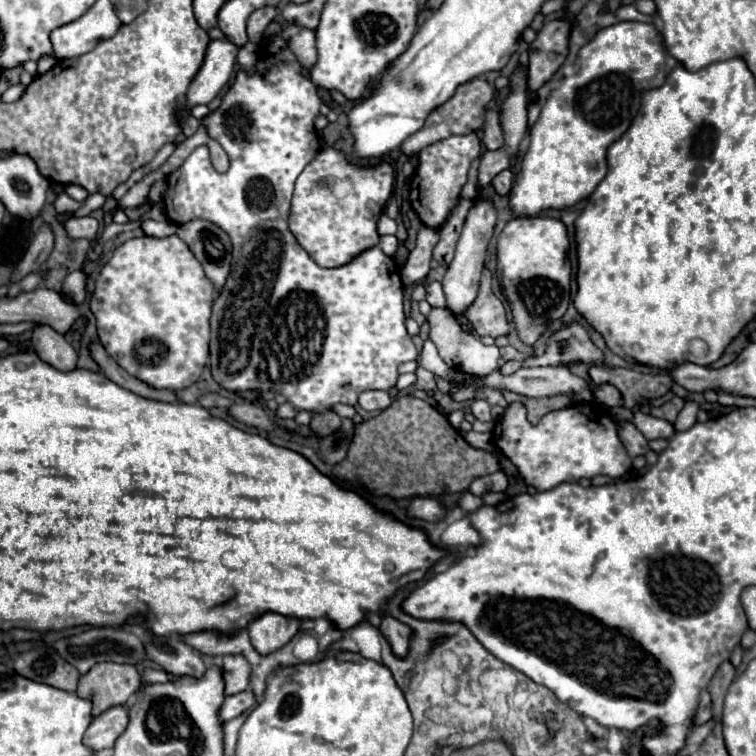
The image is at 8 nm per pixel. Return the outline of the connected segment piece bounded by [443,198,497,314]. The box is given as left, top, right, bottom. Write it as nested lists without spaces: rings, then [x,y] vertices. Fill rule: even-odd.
[[[479,198],[475,200],[473,208],[467,214],[463,232],[459,236],[457,242],[457,250],[455,250],[455,258],[447,268],[447,274],[443,278],[443,292],[445,292],[445,300],[447,300],[447,308],[453,314],[461,314],[465,312],[465,308],[475,300],[477,296],[477,288],[479,288],[479,280],[481,280],[481,270],[483,270],[483,262],[485,262],[485,252],[489,246],[489,240],[493,236],[493,228],[495,228],[495,220],[497,220],[497,210],[493,206],[493,202],[489,198]]]

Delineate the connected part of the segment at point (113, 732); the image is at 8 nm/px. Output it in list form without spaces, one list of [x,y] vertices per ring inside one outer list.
[[[127,704],[109,708],[103,714],[93,718],[93,722],[89,724],[89,728],[85,732],[83,742],[95,752],[103,750],[103,748],[113,748],[119,734],[127,728],[127,722],[129,722],[129,706]]]

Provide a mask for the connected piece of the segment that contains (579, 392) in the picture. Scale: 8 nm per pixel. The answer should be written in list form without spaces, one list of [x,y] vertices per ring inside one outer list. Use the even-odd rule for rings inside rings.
[[[519,368],[517,372],[509,376],[501,376],[499,372],[493,372],[485,376],[483,386],[487,388],[507,388],[523,396],[553,396],[553,394],[567,394],[575,392],[575,402],[589,402],[591,390],[589,382],[583,378],[577,378],[569,372],[569,368]]]

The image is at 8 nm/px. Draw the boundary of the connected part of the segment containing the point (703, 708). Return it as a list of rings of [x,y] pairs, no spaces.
[[[707,690],[701,692],[701,702],[699,702],[699,710],[697,710],[697,716],[695,716],[695,722],[697,724],[703,724],[707,720],[711,720],[711,696],[707,696]]]

